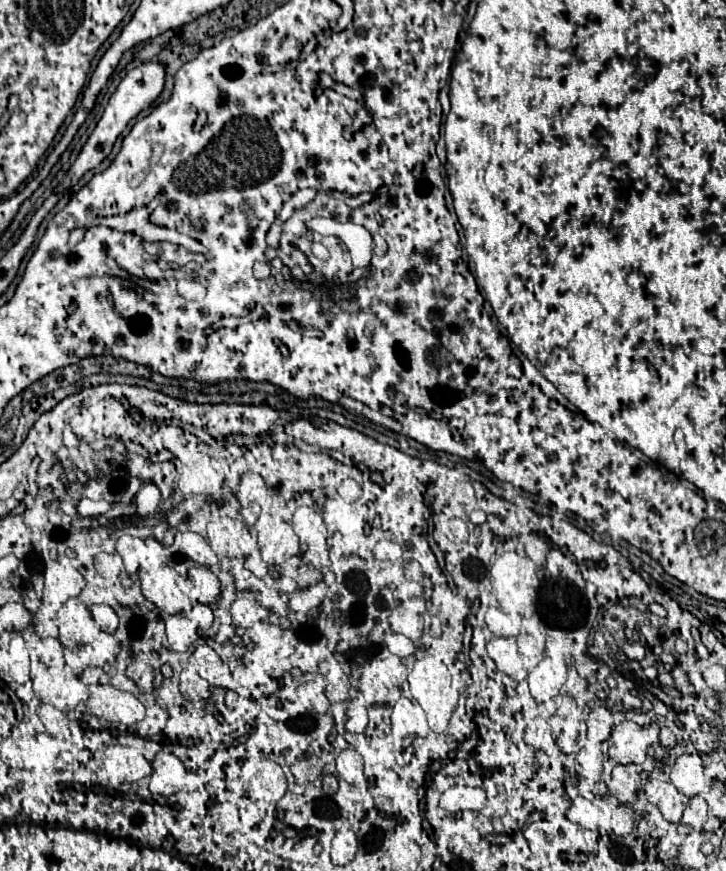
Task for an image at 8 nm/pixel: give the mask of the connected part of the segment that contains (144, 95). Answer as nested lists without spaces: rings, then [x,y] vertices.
[[[150,61],[150,63],[142,63],[140,67],[136,67],[136,69],[132,69],[132,71],[126,73],[126,77],[120,81],[118,89],[116,89],[114,95],[110,97],[110,101],[108,101],[108,105],[106,105],[106,109],[104,109],[104,113],[102,113],[102,117],[100,117],[96,129],[92,131],[92,135],[88,137],[86,145],[82,147],[78,159],[76,159],[74,165],[70,167],[72,183],[78,183],[78,179],[80,179],[86,171],[94,169],[96,165],[102,163],[104,157],[110,155],[114,141],[116,141],[118,135],[126,129],[126,125],[130,123],[130,119],[134,119],[142,109],[146,109],[146,107],[160,95],[160,91],[164,89],[164,73],[166,73],[166,71],[164,71],[164,65],[162,65],[162,63],[152,63],[152,61]]]

